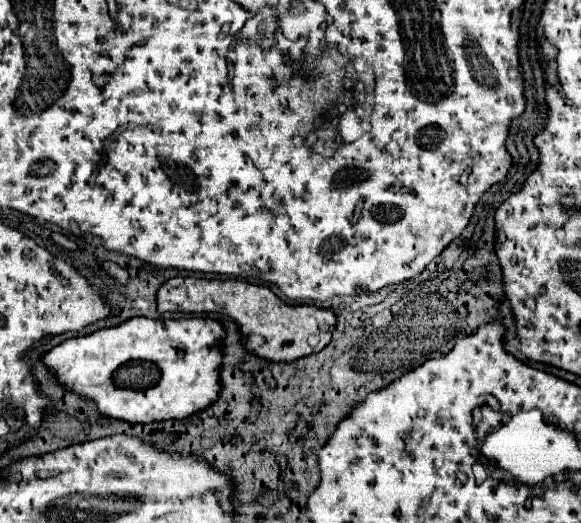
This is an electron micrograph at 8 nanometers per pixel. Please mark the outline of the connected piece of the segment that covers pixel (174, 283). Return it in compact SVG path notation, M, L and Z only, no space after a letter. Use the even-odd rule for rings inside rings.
M171 278L157 292L157 310L165 312L185 312L185 314L209 314L223 312L233 318L243 334L259 334L265 338L259 346L257 356L273 362L293 362L297 358L315 354L331 342L331 334L337 324L333 310L323 310L313 304L289 306L281 302L269 288L241 282L241 280L207 280L207 278ZM327 322L331 326L329 334L319 332L319 324Z

